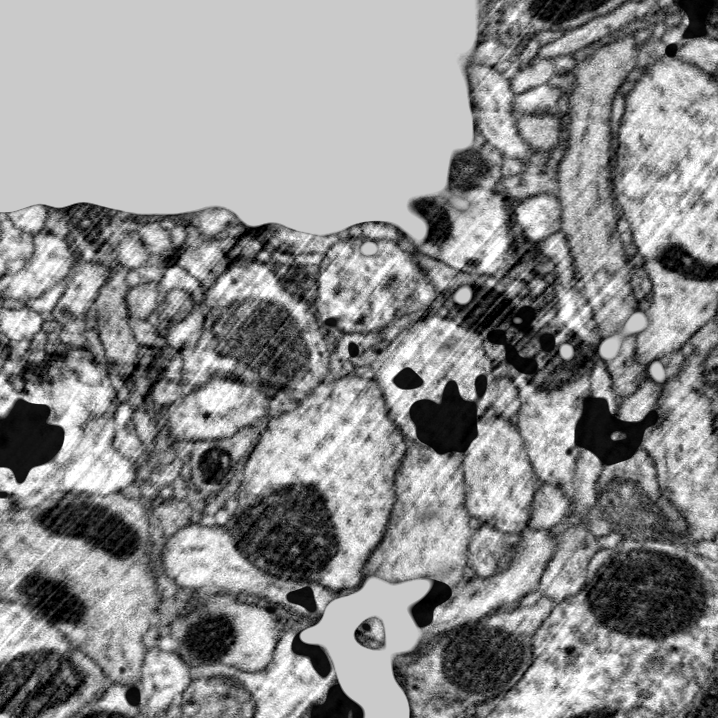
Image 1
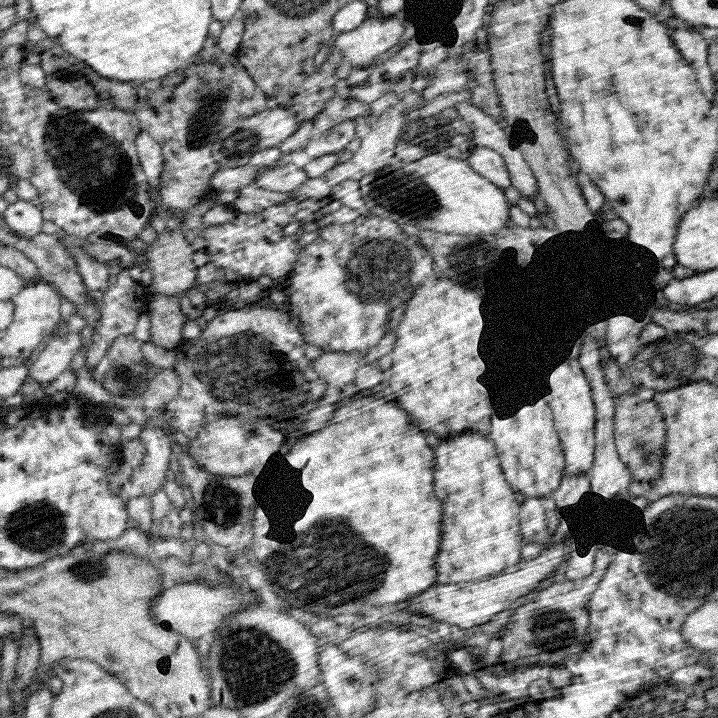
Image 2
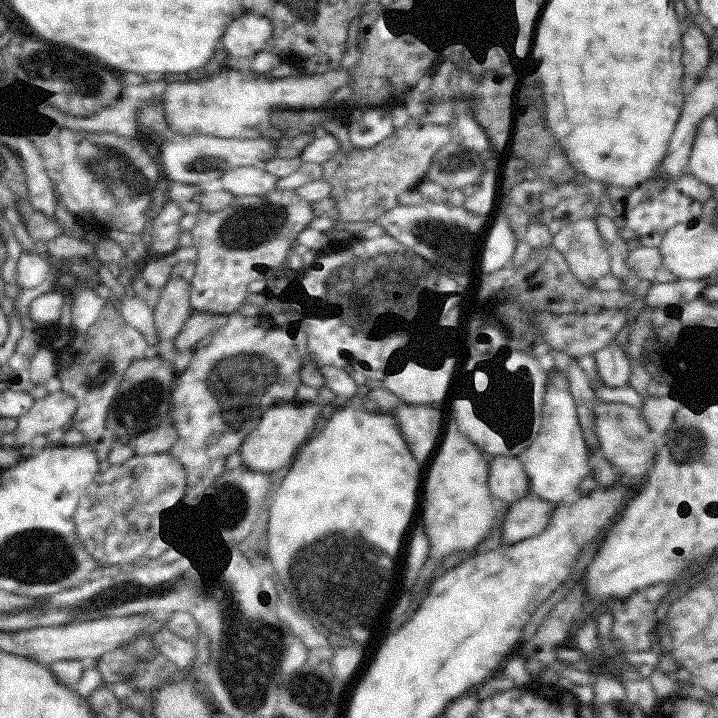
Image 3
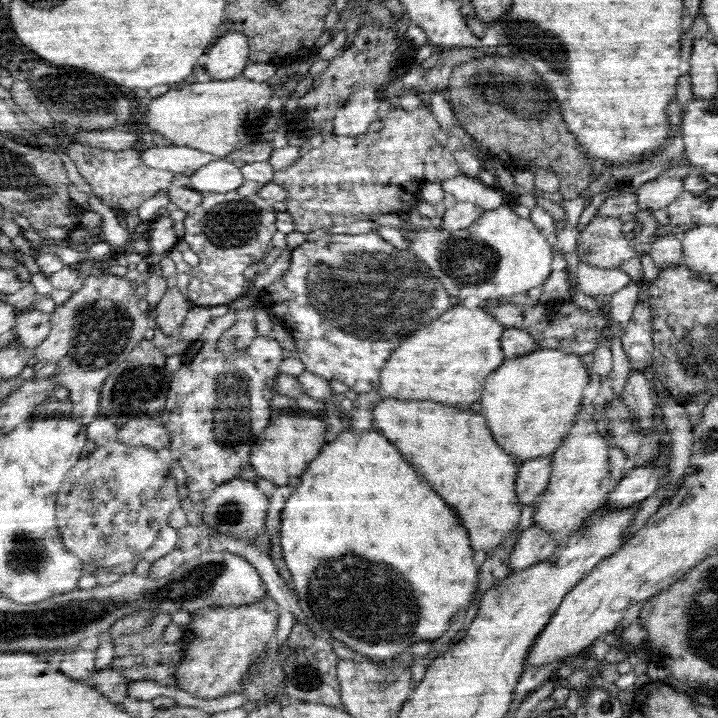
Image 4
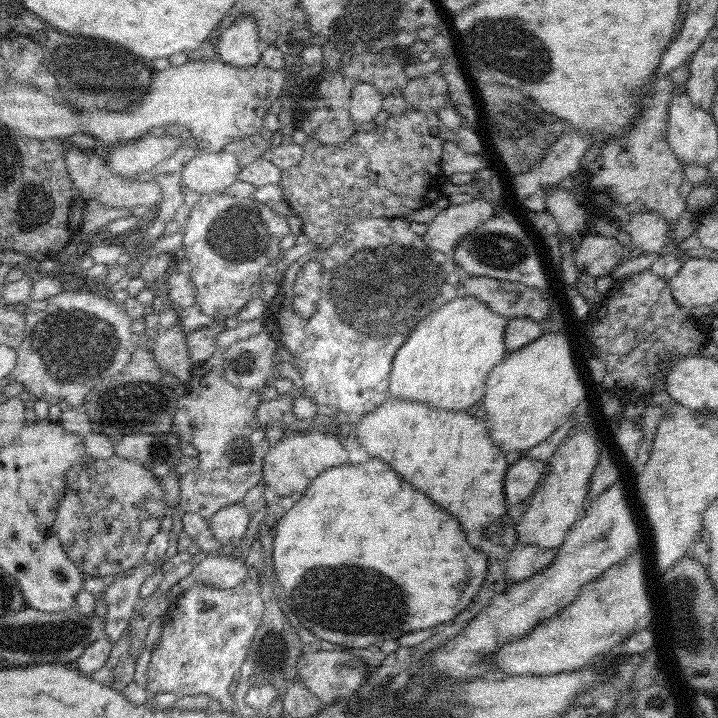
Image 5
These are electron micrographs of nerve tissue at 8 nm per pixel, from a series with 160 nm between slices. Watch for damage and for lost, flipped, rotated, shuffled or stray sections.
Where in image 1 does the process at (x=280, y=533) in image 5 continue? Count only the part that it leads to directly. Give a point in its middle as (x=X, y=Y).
(x=316, y=488)

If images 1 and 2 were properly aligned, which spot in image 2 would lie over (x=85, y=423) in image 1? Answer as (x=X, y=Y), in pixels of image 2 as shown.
(x=83, y=465)

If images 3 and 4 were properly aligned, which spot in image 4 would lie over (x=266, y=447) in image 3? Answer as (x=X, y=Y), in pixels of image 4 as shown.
(x=264, y=453)

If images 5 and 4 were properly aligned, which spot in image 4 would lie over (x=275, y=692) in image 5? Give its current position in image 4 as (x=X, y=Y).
(x=304, y=706)

